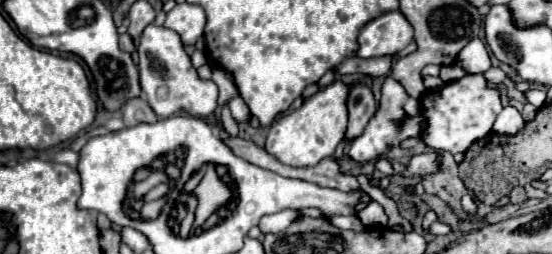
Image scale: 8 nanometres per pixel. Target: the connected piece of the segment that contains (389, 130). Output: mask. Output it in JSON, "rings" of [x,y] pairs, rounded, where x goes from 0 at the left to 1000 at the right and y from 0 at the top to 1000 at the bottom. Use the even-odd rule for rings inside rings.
{"rings":[[[701,303],[697,327],[694,327],[694,374],[690,374],[690,421],[683,429],[683,445],[676,453],[676,469],[668,476],[668,500],[658,516],[654,539],[647,539],[639,563],[636,563],[636,587],[629,594],[629,610],[639,626],[639,634],[676,634],[683,610],[690,610],[701,579],[719,579],[726,547],[734,539],[759,539],[759,524],[766,516],[770,500],[770,469],[763,453],[755,461],[737,461],[730,445],[730,406],[737,390],[737,358],[734,343],[726,343],[726,327],[719,327],[712,303]],[[719,469],[734,469],[734,492],[726,508],[716,500],[716,476]]]}

